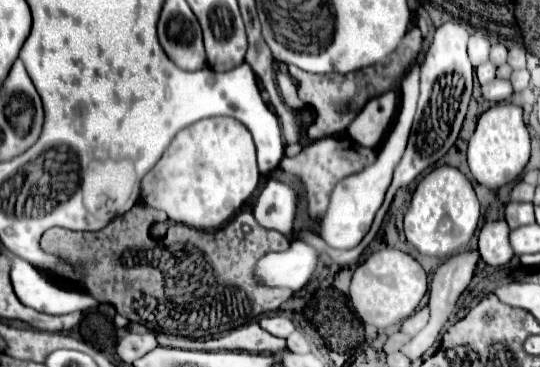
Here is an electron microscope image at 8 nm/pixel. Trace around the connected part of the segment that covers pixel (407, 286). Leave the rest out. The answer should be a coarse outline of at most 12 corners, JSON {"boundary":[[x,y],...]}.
{"boundary":[[384,248],[356,268],[350,302],[388,328],[416,312],[426,272]]}

